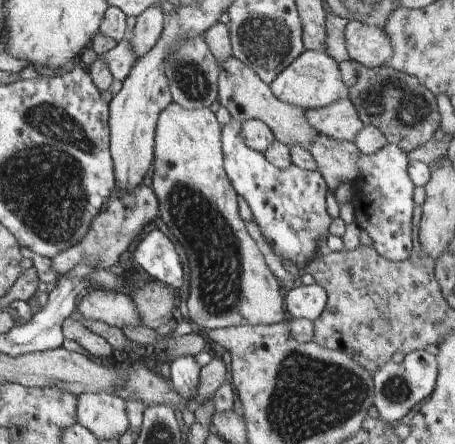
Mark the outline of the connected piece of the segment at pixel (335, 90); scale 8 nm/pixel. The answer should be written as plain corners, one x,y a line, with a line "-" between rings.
305,50
292,64
282,70
269,86
276,98
300,106
304,110
325,108
340,96
347,94
339,64
332,60
325,50

